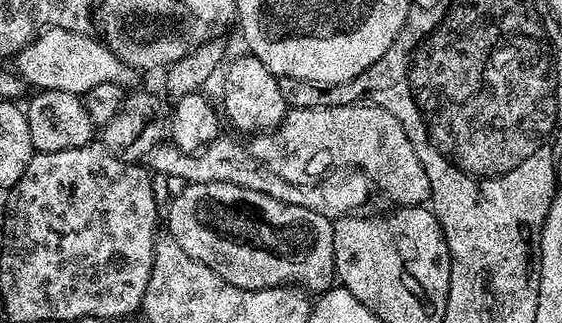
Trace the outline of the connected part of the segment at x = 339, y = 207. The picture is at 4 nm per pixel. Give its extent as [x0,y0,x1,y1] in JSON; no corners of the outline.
[144,134,358,220]

